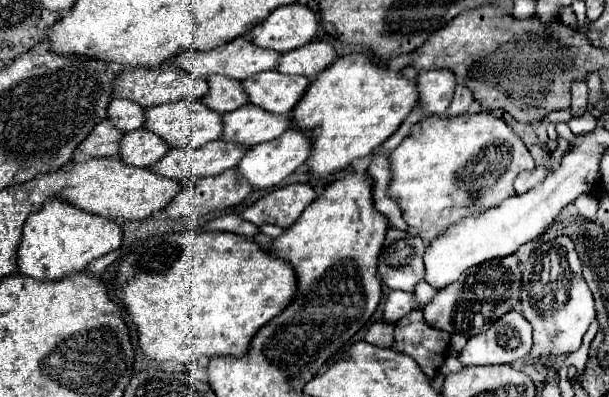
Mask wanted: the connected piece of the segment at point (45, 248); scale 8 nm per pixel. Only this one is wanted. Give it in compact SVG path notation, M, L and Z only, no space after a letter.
M51 196L41 210L29 214L19 244L19 272L37 280L57 280L83 270L91 260L117 250L123 230L115 220L79 210L61 196Z

